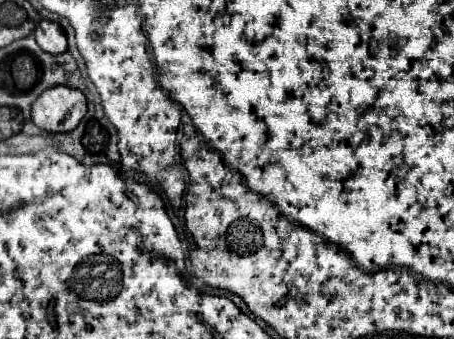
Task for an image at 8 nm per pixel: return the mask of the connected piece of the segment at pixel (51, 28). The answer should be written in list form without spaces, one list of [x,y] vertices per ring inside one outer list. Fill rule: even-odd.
[[[41,21],[35,29],[35,39],[39,47],[51,55],[59,55],[67,51],[67,37],[61,27],[53,21]]]

